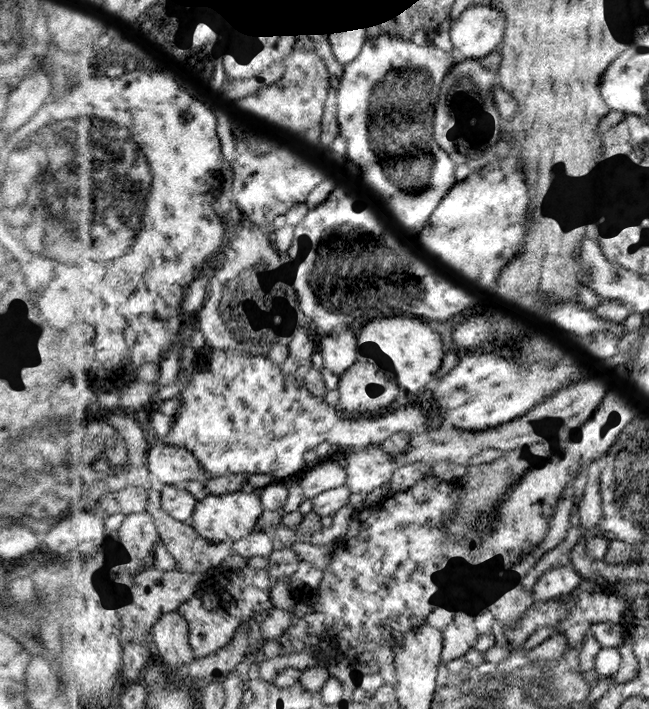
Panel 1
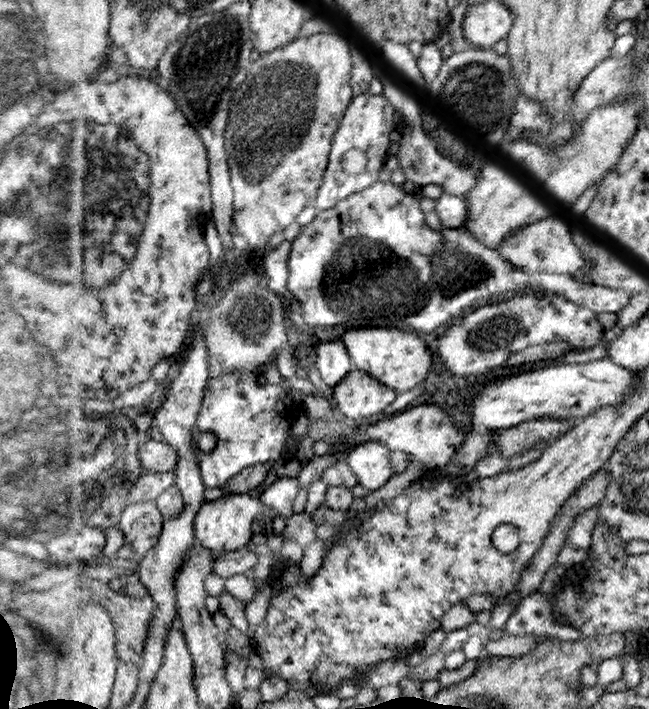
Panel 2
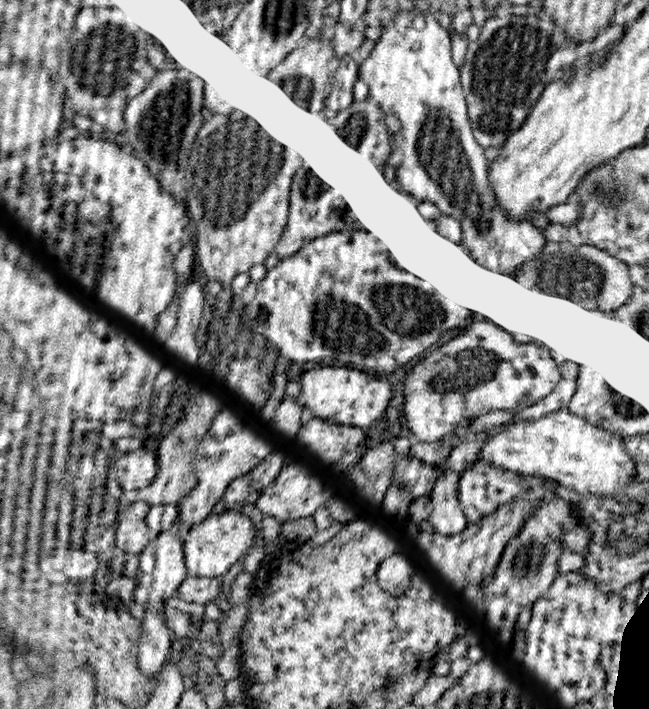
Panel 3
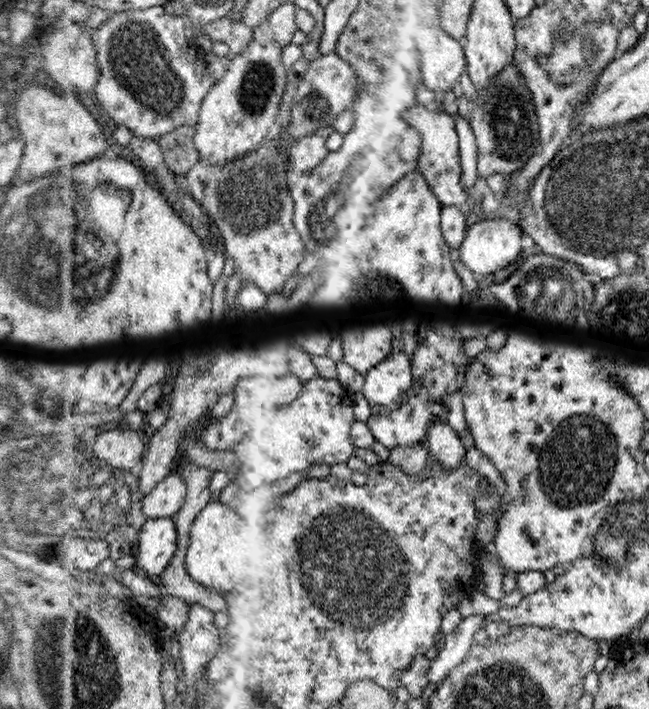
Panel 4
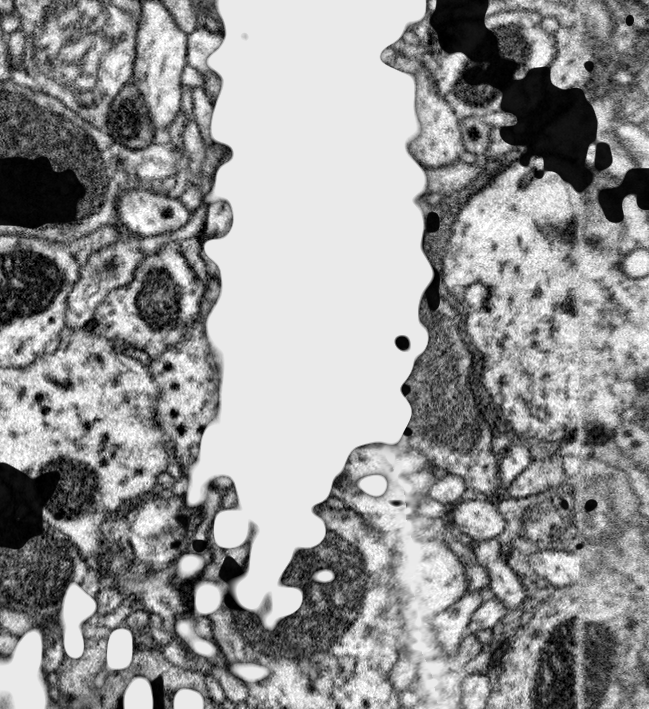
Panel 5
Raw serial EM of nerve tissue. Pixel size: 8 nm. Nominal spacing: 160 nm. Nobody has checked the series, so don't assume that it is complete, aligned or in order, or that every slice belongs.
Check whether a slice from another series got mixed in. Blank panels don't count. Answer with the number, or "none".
none

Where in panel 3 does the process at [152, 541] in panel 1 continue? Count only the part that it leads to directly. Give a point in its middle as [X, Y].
[135, 537]

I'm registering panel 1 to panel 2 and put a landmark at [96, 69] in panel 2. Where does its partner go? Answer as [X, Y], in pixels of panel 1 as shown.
[99, 63]

